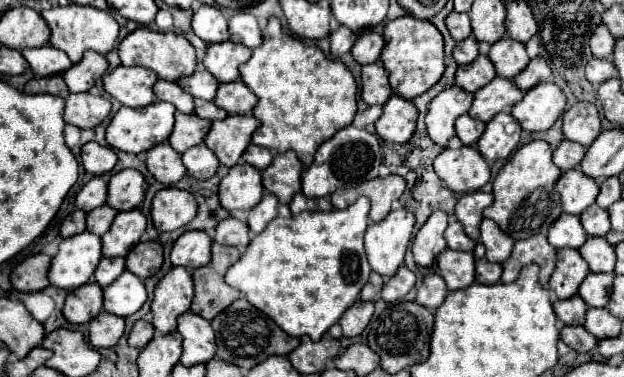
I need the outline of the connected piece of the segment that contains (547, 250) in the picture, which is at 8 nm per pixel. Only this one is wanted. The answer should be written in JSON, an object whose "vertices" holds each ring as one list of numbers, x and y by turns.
{"vertices":[[533,235,529,239,521,239,515,243,511,257,503,263,501,283,511,283,519,275,521,267,527,263,539,265,539,283,547,285,553,269,555,269,555,253,557,249,549,245,545,235]]}

